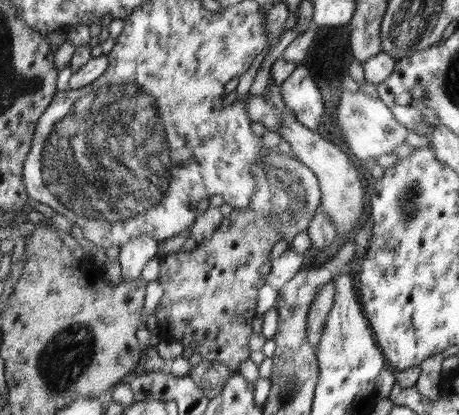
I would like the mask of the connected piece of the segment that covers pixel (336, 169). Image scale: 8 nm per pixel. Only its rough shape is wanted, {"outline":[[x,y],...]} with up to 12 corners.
{"outline":[[272,76],[277,133],[318,179],[340,249],[363,216],[357,168],[335,143],[296,121]]}

